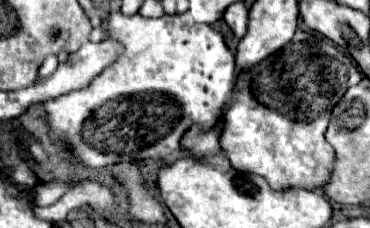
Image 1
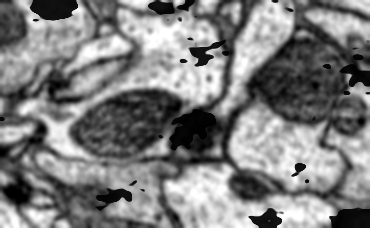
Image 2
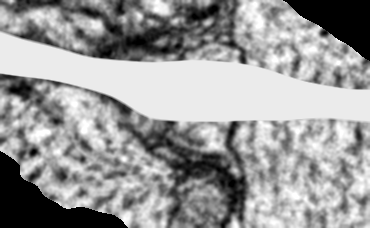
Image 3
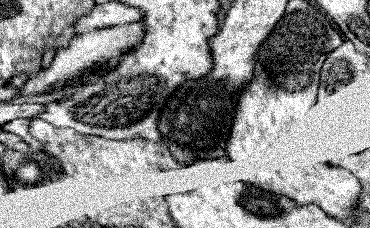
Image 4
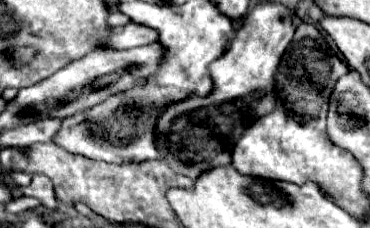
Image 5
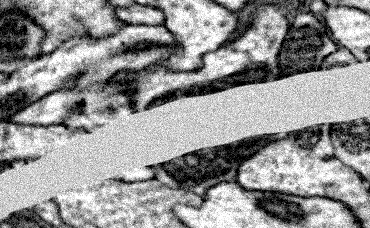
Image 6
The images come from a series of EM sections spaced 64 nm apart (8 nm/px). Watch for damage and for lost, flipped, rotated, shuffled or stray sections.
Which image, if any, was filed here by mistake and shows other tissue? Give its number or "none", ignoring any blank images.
3

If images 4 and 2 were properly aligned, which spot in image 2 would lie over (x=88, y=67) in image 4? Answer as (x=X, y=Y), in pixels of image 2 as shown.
(x=92, y=82)

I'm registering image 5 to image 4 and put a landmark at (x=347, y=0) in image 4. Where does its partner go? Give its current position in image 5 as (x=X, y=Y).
(x=355, y=30)

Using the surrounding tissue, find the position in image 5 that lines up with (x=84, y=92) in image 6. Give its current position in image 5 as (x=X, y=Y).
(x=89, y=112)

